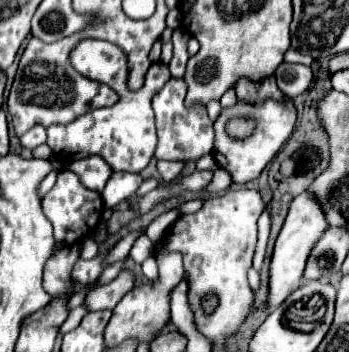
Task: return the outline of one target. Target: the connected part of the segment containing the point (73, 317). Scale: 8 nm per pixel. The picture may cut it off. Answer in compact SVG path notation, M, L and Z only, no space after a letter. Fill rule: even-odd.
M77 306L75 310L71 310L69 312L69 318L65 320L65 324L61 326L61 332L69 332L69 330L75 330L79 324L81 324L81 320L83 320L83 316L87 314L89 310L87 310L87 306Z

